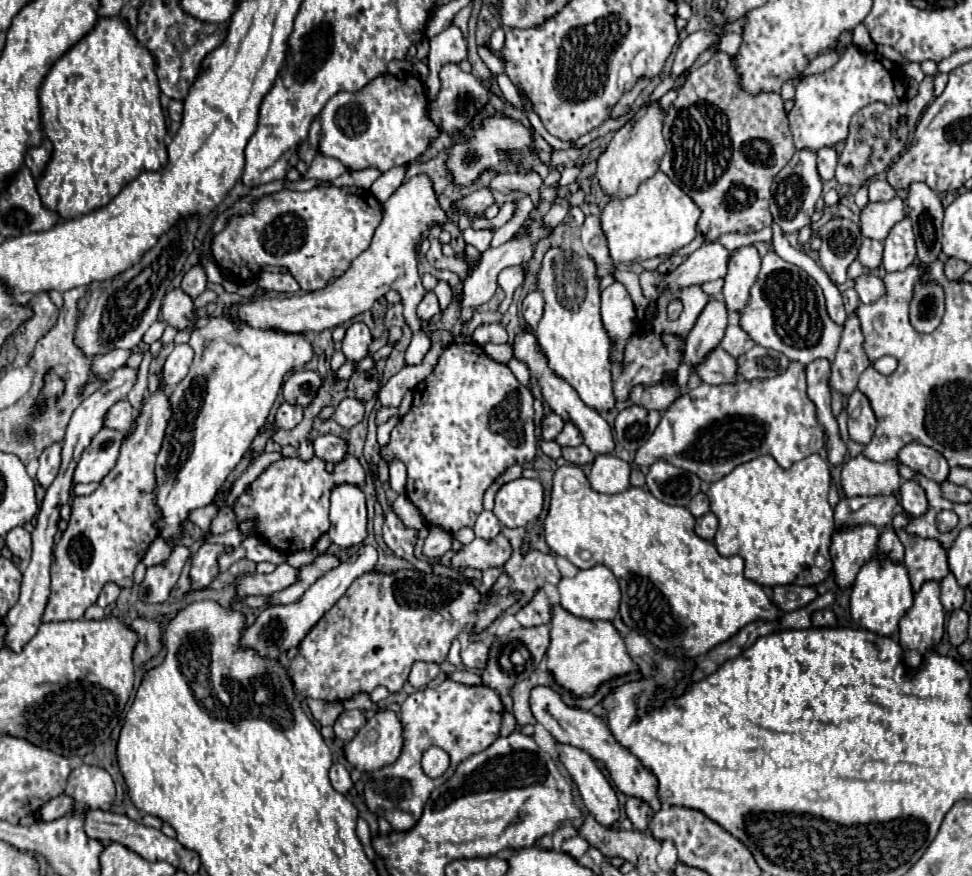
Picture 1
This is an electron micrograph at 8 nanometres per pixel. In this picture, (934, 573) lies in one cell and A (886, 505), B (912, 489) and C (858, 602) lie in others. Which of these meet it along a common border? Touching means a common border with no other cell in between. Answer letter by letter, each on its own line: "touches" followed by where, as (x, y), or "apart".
A: touches (893, 516)
B: touches (905, 512)
C: touches (908, 576)

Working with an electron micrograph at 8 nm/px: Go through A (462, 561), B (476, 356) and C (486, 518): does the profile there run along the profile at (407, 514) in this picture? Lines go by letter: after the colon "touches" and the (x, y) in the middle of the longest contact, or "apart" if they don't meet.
A: apart
B: touches (415, 507)
C: apart

